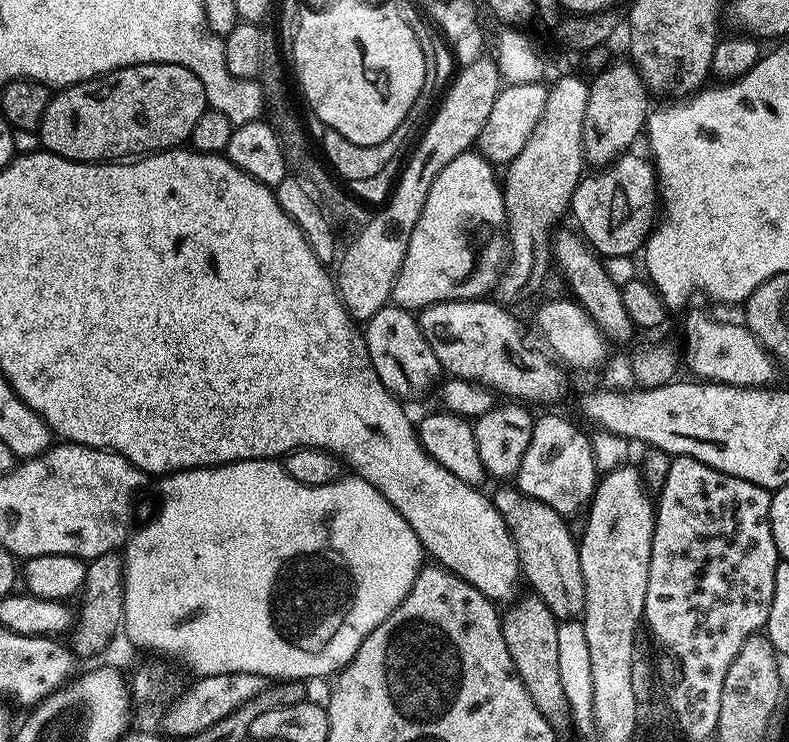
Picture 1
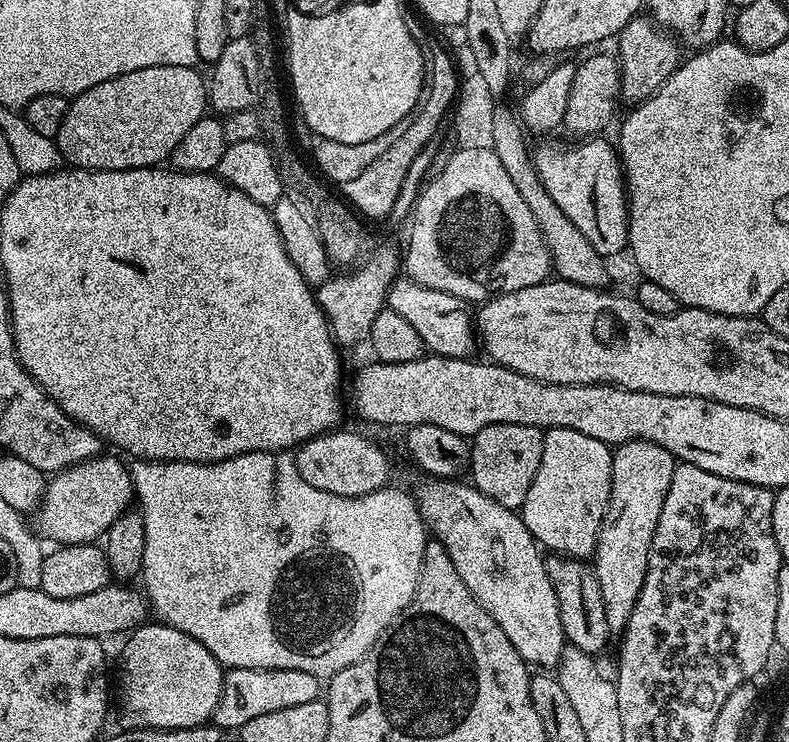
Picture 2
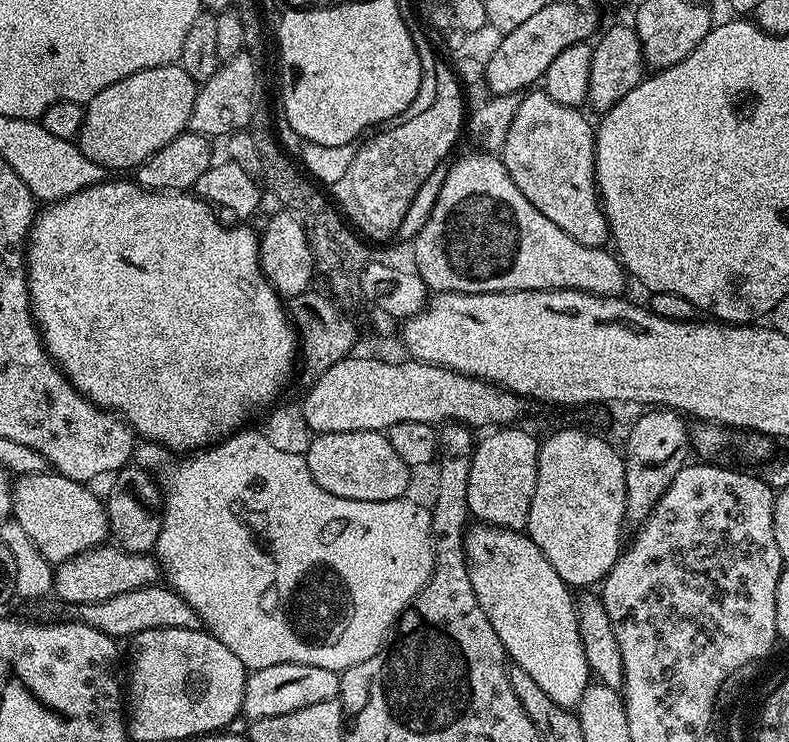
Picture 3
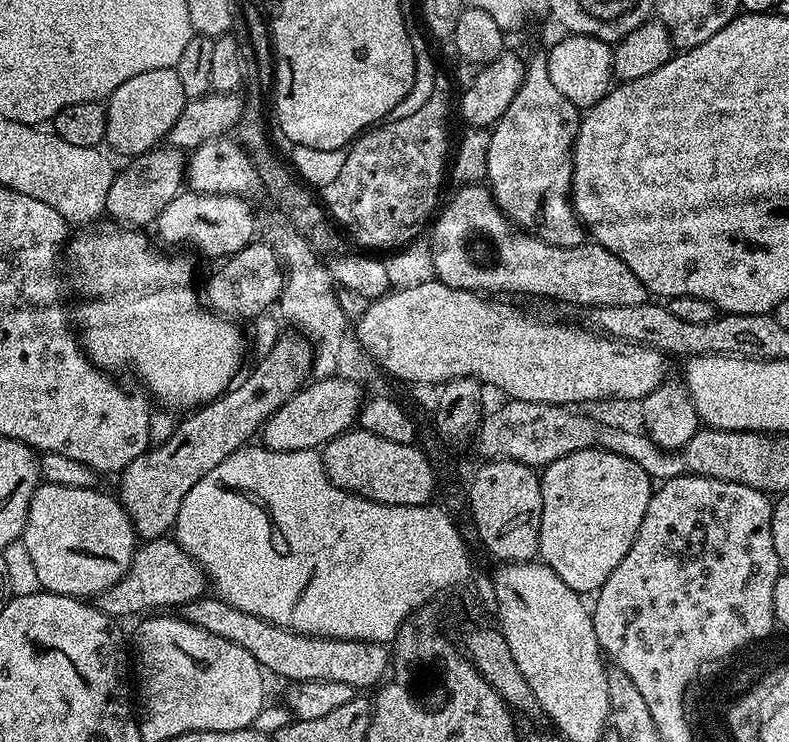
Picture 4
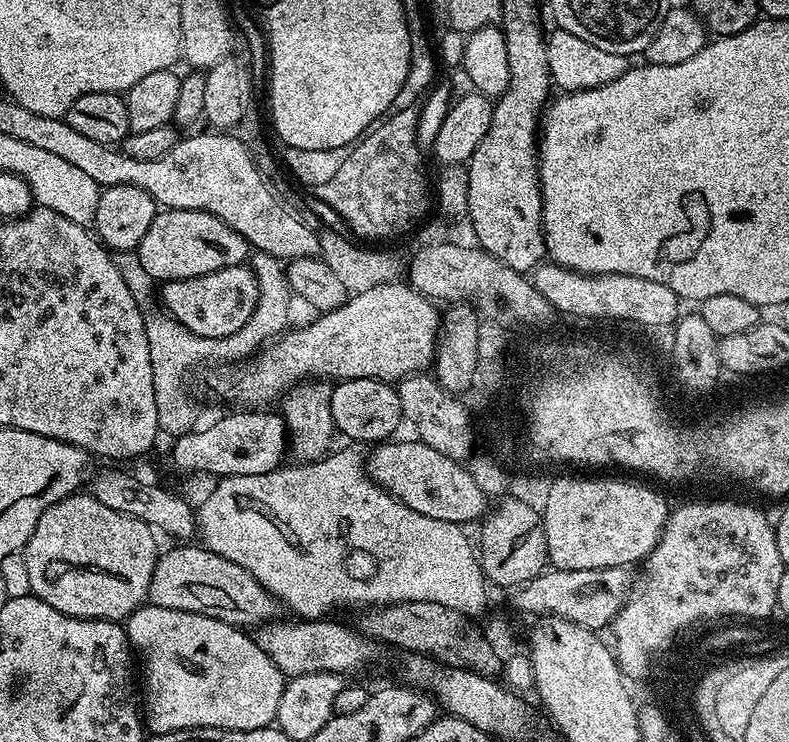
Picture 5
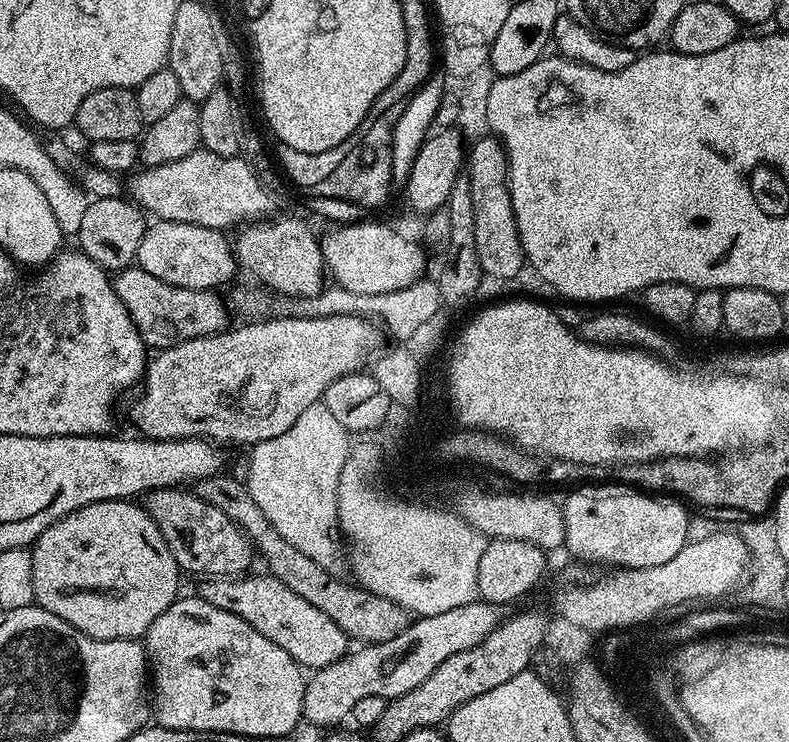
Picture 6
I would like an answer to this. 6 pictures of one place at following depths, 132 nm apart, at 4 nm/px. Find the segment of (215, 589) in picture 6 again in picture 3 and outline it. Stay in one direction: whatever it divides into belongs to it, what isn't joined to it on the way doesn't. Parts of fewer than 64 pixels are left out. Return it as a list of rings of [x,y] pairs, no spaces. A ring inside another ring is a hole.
[[[108,547],[91,548],[88,552],[80,552],[77,556],[71,556],[69,560],[55,565],[52,587],[55,599],[58,598],[69,606],[106,602],[110,598],[118,598],[118,594],[155,585],[161,579],[162,569],[155,555],[121,552],[119,547]]]

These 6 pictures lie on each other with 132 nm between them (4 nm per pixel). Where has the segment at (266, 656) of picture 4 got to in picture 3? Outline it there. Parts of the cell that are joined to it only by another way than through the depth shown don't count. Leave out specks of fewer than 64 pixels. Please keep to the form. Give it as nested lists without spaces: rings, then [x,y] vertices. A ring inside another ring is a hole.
[[[149,586],[130,590],[126,594],[118,594],[118,598],[110,598],[106,602],[93,604],[77,604],[75,619],[82,624],[89,624],[94,630],[102,630],[102,634],[113,638],[128,636],[135,638],[142,630],[162,630],[163,628],[181,628],[190,630],[200,628],[200,616],[170,586]]]

